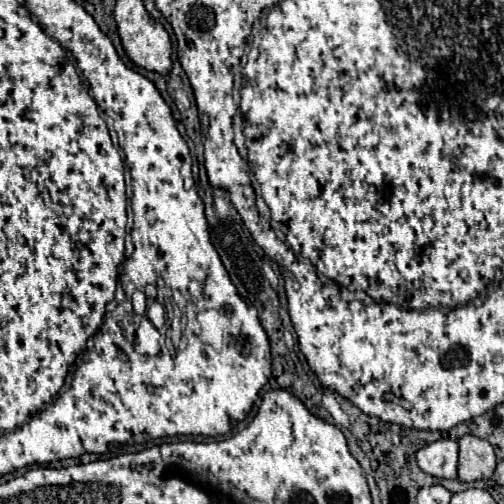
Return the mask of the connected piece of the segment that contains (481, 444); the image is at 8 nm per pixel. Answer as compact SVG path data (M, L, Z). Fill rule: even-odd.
M462 436L458 444L460 444L458 480L462 482L490 480L496 468L496 454L490 442L476 436Z

